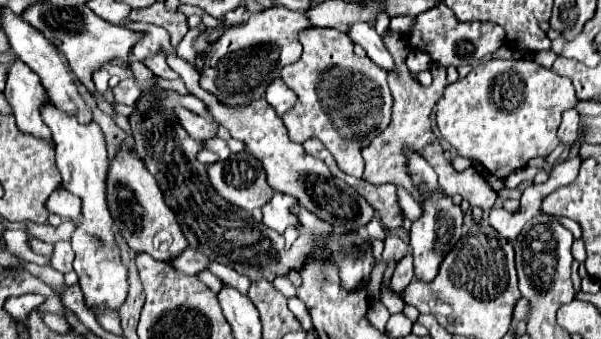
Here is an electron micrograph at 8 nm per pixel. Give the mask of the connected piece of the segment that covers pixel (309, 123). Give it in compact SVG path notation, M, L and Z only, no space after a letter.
M305 28L299 32L299 40L303 44L301 58L285 66L281 70L283 82L297 94L297 104L281 116L283 124L289 130L289 138L293 142L303 144L309 138L317 138L323 142L323 146L333 154L337 166L355 178L361 178L363 174L363 158L361 148L371 142L387 124L391 116L391 92L387 86L387 72L379 68L371 58L359 58L353 52L353 42L335 28Z

